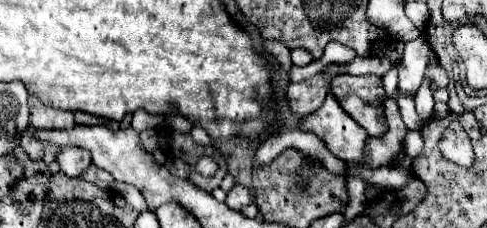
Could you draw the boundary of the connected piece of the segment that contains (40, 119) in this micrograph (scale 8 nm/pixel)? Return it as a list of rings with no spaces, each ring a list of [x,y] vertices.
[[[29,97],[29,109],[31,109],[29,125],[33,129],[73,129],[75,127],[73,113],[49,109],[47,105],[41,105],[37,97]]]

